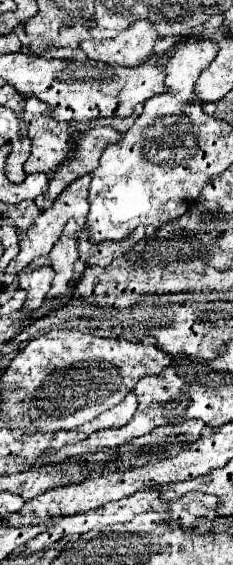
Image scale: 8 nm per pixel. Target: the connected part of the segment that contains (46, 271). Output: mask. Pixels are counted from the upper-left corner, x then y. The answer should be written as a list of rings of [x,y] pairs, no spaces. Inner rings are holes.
[[[42,265],[42,267],[36,267],[36,269],[26,267],[18,273],[20,287],[28,289],[28,299],[26,299],[22,309],[36,309],[36,305],[42,305],[44,295],[52,287],[54,273],[56,271],[50,265]]]

